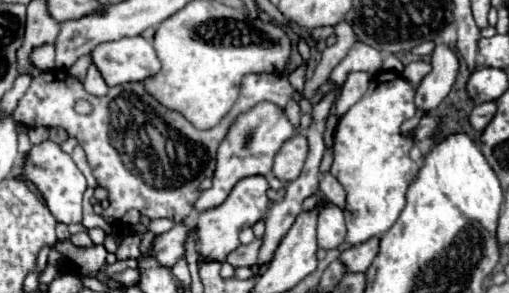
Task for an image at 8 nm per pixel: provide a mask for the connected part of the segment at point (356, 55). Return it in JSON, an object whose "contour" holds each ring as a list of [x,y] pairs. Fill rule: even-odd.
{"contour":[[[356,42],[350,48],[350,52],[346,54],[346,58],[340,64],[334,66],[334,70],[332,70],[332,74],[330,74],[328,80],[334,86],[340,88],[346,82],[346,78],[348,78],[348,74],[352,70],[364,70],[364,72],[374,74],[380,68],[382,68],[382,56],[380,56],[380,52],[374,50],[372,46],[366,46],[364,42]]]}

